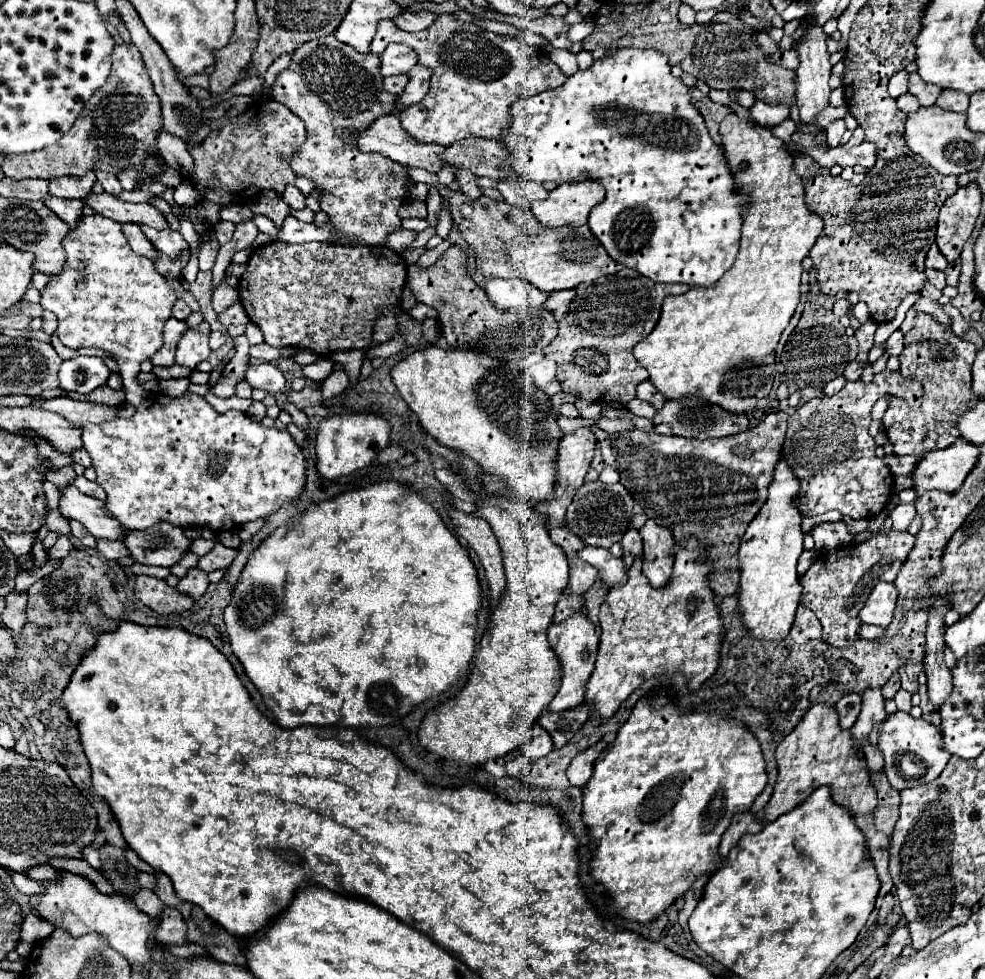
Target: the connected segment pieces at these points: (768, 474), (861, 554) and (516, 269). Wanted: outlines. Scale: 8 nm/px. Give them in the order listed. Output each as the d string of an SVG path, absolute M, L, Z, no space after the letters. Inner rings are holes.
M773 411L767 413L757 427L733 437L697 441L675 435L667 437L655 431L633 429L633 431L607 433L607 439L597 441L597 447L601 449L605 465L611 465L619 471L621 485L633 493L635 503L643 507L649 519L655 519L657 525L661 527L671 527L675 541L681 545L685 545L689 537L705 543L705 555L707 555L705 565L711 567L707 581L713 593L721 599L725 595L735 595L739 591L739 573L733 571L733 567L725 567L725 559L721 559L721 547L725 547L729 539L741 539L745 527L759 511L759 507L765 503L765 491L773 481L775 465L781 459L781 445L785 431L787 431L787 413ZM737 497L749 497L749 503L737 503ZM685 527L705 527L705 529L689 533L685 531Z
M891 531L885 535L873 535L861 545L839 547L831 553L821 553L809 571L801 577L803 593L801 605L809 607L823 625L823 639L835 647L853 645L859 631L859 609L865 605L869 591L879 581L893 581L903 561L907 559L915 537L907 531Z
M445 187L440 188L439 193L450 204L449 211L461 237L473 249L477 269L489 279L523 277L537 289L551 293L573 289L579 283L589 283L623 269L623 265L615 263L605 253L603 245L587 225L553 229L541 225L529 209L517 209L505 201L495 201L485 195L471 201L463 193Z

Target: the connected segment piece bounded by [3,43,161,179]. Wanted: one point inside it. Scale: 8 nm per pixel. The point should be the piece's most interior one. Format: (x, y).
(118, 124)

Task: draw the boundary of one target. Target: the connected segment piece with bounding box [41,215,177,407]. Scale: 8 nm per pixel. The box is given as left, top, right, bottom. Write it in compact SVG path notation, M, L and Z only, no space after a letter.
M103 215L81 217L63 239L63 247L67 253L65 271L49 279L41 291L41 305L57 315L57 335L63 345L71 349L97 347L113 355L123 375L125 399L137 407L145 399L145 391L137 391L135 375L141 361L163 345L163 325L171 317L175 291L155 271L153 261L141 259L129 247L121 225Z

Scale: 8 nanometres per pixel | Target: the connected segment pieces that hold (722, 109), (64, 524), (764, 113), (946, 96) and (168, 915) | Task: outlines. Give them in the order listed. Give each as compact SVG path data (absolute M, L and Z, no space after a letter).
M691 87L689 91L691 91L691 101L693 101L693 105L695 105L695 107L699 109L699 113L705 117L705 125L707 125L709 133L713 135L715 143L721 147L721 135L717 133L717 129L719 129L719 123L721 123L729 113L733 113L733 111L731 111L729 107L725 107L725 105L715 105L709 97L701 97L699 89L695 89L695 87Z
M51 510L48 512L45 523L50 531L57 532L60 535L71 535L69 522L59 513L58 510Z
M755 101L749 107L749 115L763 127L775 127L779 123L783 123L785 119L789 119L789 109L781 103L765 103L765 101Z
M943 89L943 93L939 95L937 99L937 105L939 107L945 107L949 111L967 111L969 107L969 95L965 93L959 93L959 91L949 91L949 89Z
M165 907L161 919L159 919L159 929L157 929L157 941L159 943L173 943L173 945L189 945L187 941L187 923L183 915L177 909Z

